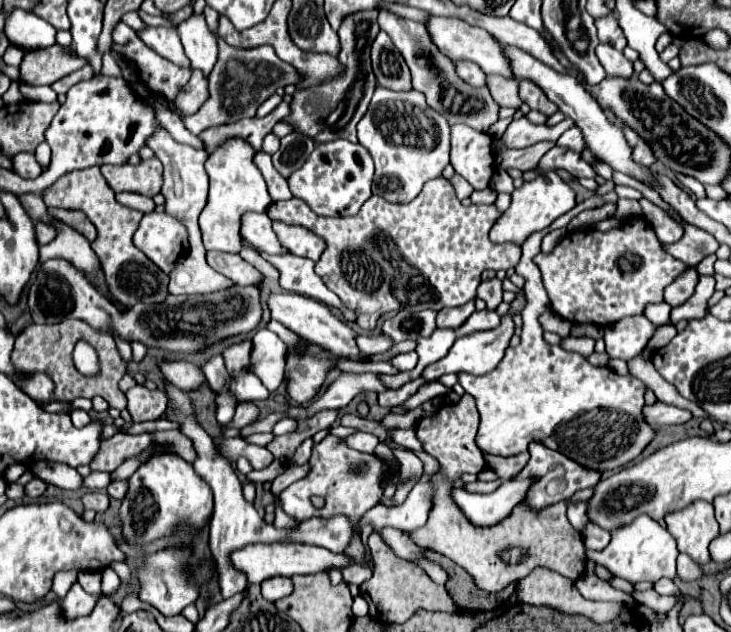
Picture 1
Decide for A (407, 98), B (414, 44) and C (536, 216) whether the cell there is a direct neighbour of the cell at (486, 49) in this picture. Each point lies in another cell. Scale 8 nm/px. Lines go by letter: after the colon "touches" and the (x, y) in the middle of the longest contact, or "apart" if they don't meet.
A: apart
B: touches (436, 45)
C: apart

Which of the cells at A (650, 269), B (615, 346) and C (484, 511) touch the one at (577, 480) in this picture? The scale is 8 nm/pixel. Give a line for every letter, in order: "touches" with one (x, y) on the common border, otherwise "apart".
A: apart
B: apart
C: touches (528, 487)

